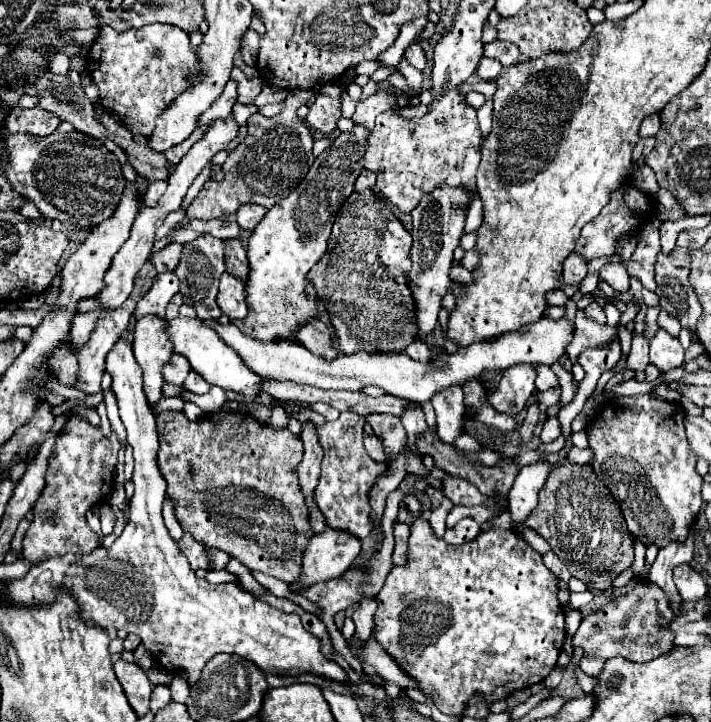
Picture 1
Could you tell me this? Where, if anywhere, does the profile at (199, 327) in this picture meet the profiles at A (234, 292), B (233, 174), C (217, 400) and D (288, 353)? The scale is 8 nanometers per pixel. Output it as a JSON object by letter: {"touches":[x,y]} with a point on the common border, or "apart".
{"A":"apart","B":"apart","C":{"touches":[220,387]},"D":{"touches":[232,348]}}

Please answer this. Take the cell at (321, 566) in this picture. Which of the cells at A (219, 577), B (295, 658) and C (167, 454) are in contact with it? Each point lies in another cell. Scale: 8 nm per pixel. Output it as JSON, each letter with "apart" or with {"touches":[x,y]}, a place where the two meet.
{"A":"apart","B":"apart","C":{"touches":[302,560]}}

